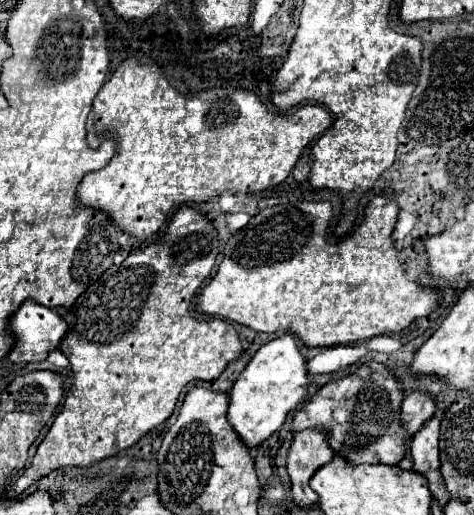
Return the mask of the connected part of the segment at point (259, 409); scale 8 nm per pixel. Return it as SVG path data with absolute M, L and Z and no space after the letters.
M286 333L262 345L236 379L230 391L228 421L248 447L256 447L274 431L278 431L284 425L286 415L298 409L298 405L302 405L306 397L308 397L308 361L300 353L296 339L290 333Z

